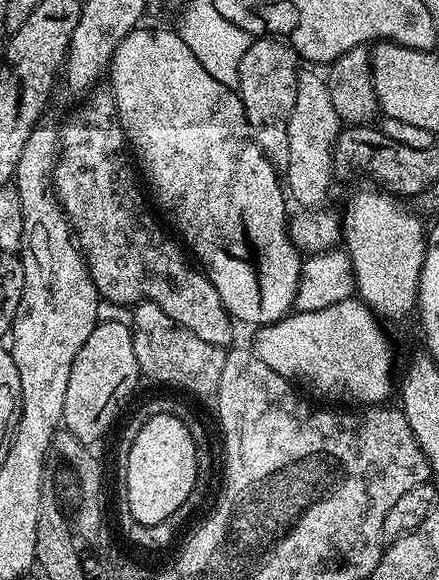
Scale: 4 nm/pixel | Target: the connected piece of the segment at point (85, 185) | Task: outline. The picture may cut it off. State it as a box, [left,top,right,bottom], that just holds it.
[52,90,235,348]

